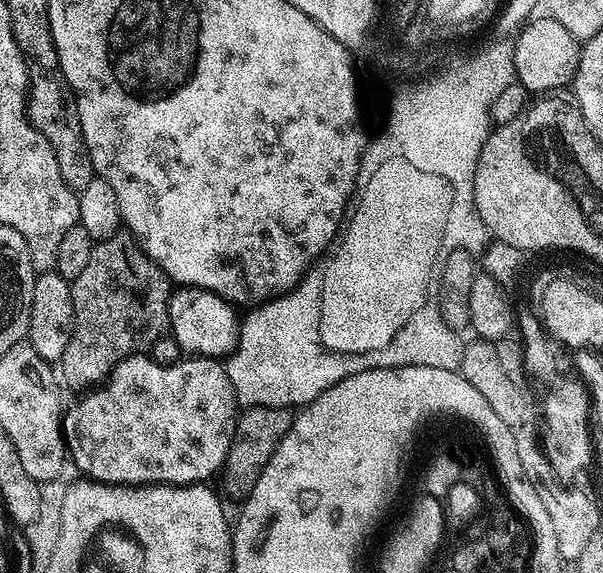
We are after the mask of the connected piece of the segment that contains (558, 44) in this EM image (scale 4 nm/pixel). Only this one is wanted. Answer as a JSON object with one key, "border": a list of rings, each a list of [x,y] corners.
{"border":[[[549,17],[531,18],[518,31],[513,41],[514,74],[517,82],[523,83],[531,93],[553,93],[566,89],[574,82],[574,74],[578,71],[580,40],[572,37],[560,21]]]}

